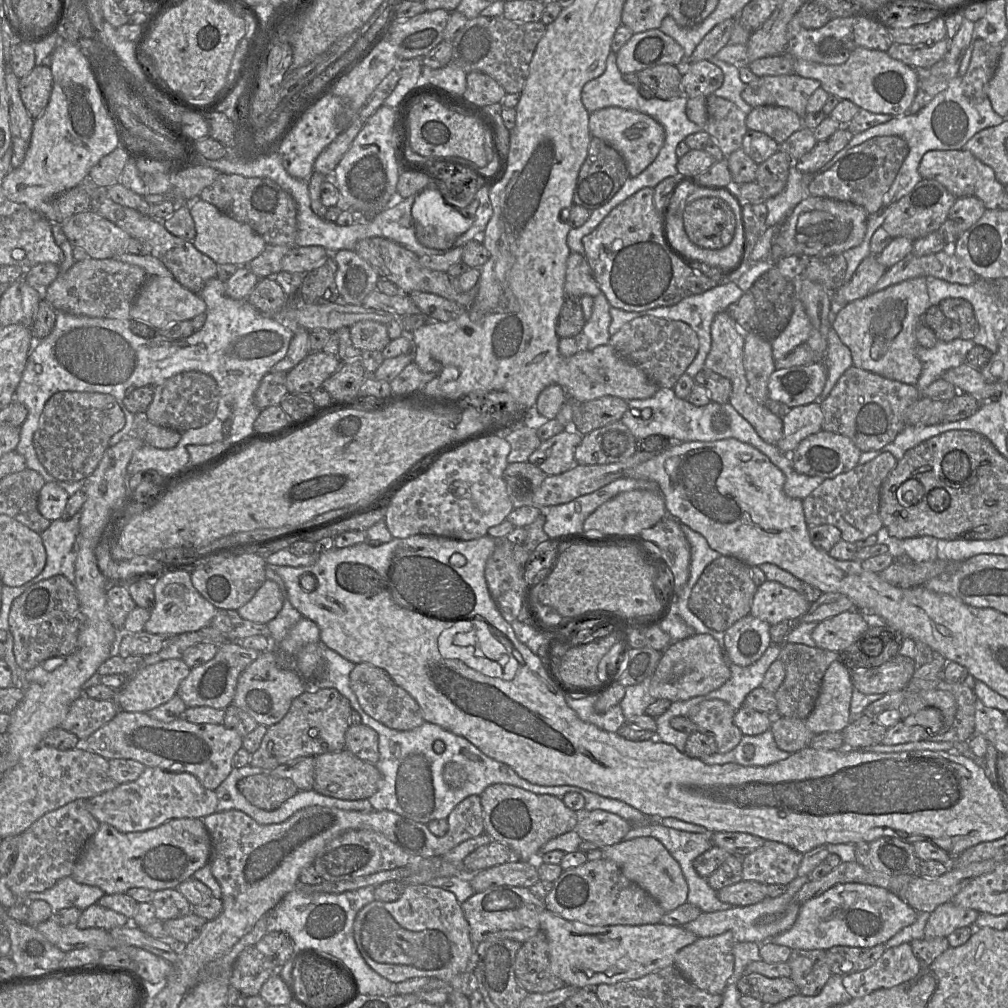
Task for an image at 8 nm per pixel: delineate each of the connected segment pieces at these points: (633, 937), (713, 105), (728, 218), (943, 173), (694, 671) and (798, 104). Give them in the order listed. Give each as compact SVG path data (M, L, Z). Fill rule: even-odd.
M547 909L540 914L540 930L547 936L552 972L566 985L593 990L600 984L639 979L674 965L676 954L698 939L683 926L665 925L660 922L592 926L566 920Z
M716 96L706 97L707 122L704 127L713 138L724 157L742 147L742 141L748 128L746 126L746 114L733 102Z
M720 198L693 201L685 208L683 221L690 241L702 248L722 249L732 242L735 235L735 215Z
M964 149L927 151L920 161L918 171L922 179L939 182L956 198L974 196L990 210L999 209L999 200L1005 192L1004 185L996 179L993 169Z
M695 634L672 642L662 652L657 668L651 676L649 693L655 699L684 701L705 695L721 687L731 676L718 642L708 634Z
M797 75L762 76L746 84L743 100L753 108L779 106L789 108L801 117L811 95L821 87L819 81Z

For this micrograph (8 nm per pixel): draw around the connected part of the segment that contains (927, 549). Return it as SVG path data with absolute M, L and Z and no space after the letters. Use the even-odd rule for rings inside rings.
M885 526L877 532L877 542L888 547L888 553L894 557L908 556L913 562L933 561L937 557L938 539L933 536L896 538L888 533Z

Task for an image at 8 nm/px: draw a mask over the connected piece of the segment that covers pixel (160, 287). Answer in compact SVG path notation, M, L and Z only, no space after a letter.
M148 277L131 306L130 318L154 329L165 329L176 322L191 321L197 315L205 313L206 309L206 304L199 293L184 288L173 277Z

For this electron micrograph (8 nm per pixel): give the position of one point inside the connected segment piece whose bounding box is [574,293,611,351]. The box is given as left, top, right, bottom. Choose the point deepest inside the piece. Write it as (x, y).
(595, 332)

